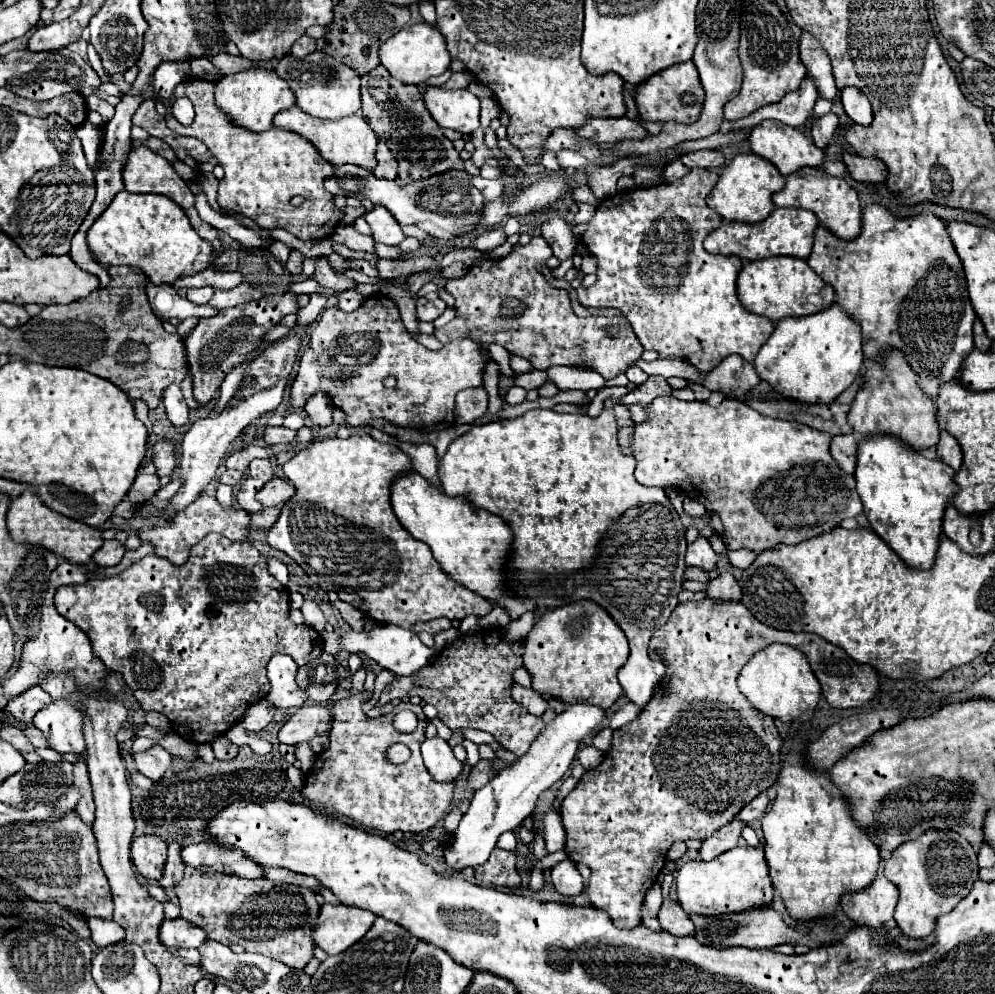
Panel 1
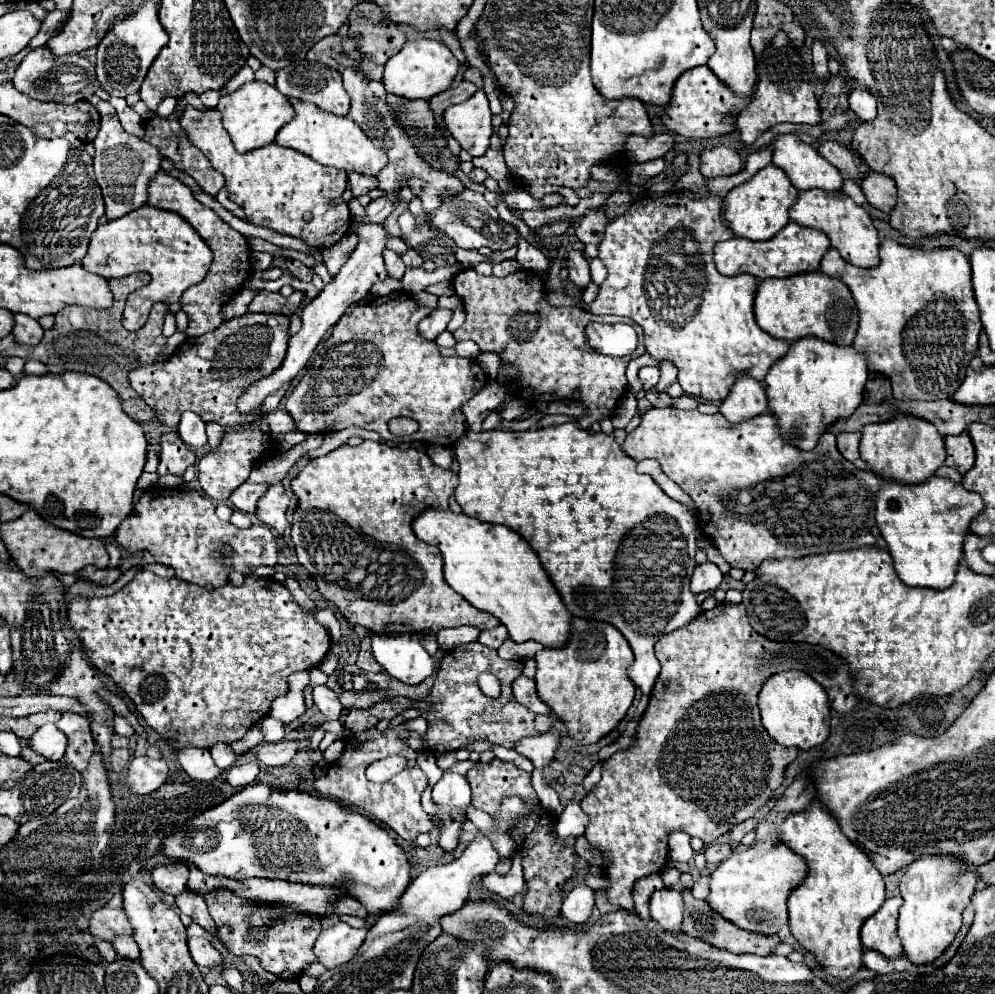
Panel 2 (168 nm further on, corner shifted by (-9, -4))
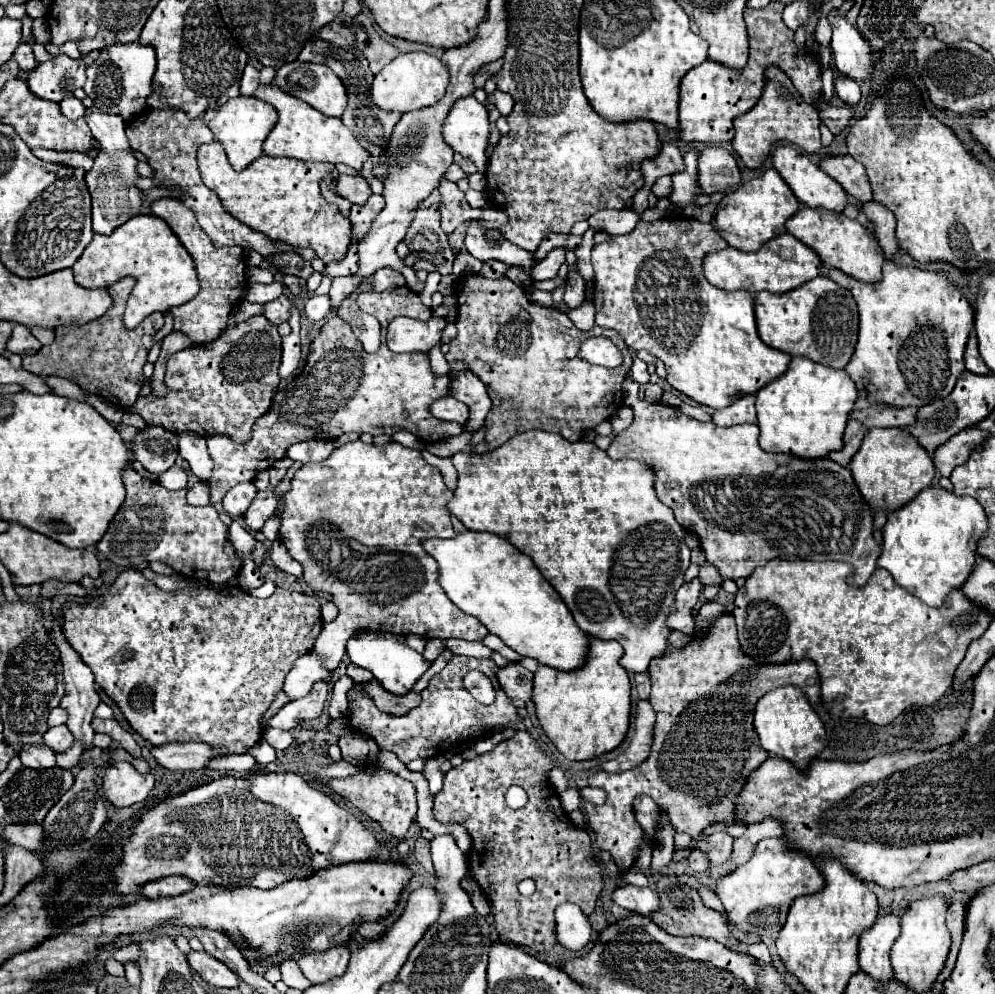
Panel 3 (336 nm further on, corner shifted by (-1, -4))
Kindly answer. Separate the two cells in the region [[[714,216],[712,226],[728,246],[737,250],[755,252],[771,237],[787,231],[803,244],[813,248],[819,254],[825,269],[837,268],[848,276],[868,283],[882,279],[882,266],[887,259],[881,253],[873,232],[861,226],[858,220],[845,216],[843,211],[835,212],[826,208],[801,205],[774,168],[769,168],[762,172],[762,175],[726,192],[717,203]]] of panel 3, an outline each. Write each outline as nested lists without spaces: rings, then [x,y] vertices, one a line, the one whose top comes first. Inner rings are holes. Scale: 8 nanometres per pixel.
[[[774,168],[762,172],[762,175],[751,181],[738,185],[726,192],[717,203],[717,212],[712,226],[724,238],[728,246],[743,252],[759,250],[771,237],[786,232],[785,222],[802,206],[789,185]]]
[[[802,205],[791,218],[787,219],[785,227],[789,234],[819,254],[825,269],[837,268],[848,276],[868,283],[882,279],[882,266],[887,259],[881,253],[876,237],[869,228],[861,226],[856,219],[848,218],[843,211],[835,212],[826,208],[810,208]]]

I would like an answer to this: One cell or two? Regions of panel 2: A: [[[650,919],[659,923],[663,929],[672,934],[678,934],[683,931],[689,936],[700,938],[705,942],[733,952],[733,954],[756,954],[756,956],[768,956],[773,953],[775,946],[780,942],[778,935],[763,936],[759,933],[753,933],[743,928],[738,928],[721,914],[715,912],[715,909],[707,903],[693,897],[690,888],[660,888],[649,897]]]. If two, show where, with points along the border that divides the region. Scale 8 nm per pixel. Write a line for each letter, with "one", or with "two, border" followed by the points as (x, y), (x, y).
A: two, border (680, 889), (683, 905), (682, 921), (680, 923), (682, 930)

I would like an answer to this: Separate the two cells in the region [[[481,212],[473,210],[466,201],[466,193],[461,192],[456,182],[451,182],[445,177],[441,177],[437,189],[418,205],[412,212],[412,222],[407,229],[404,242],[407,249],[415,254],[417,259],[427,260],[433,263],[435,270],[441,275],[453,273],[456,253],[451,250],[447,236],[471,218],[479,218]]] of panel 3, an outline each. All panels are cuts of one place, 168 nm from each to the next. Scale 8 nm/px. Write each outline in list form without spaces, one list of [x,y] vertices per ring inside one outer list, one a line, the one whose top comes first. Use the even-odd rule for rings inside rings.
[[[441,177],[437,189],[440,194],[438,213],[440,214],[440,224],[443,232],[447,235],[461,226],[471,218],[479,218],[481,212],[473,210],[466,201],[466,193],[461,192],[456,182],[451,182],[445,177]]]
[[[438,189],[433,190],[431,195],[418,205],[418,208],[412,212],[412,222],[407,229],[404,242],[406,242],[407,249],[415,254],[417,259],[427,260],[433,263],[435,270],[441,275],[448,275],[453,273],[454,260],[456,253],[451,250],[447,240],[447,233],[443,232],[440,224],[440,214],[438,213],[438,206],[440,203],[440,194]]]

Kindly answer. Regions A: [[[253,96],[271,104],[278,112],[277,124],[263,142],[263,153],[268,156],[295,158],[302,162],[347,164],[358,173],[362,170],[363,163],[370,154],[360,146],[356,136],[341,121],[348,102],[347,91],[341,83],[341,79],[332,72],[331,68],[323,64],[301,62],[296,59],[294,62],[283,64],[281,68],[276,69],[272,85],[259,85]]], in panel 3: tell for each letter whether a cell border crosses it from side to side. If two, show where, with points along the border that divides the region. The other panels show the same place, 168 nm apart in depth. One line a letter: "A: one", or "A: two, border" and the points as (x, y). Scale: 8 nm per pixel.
A: two, border (271, 85), (276, 85), (280, 89), (303, 99), (327, 115), (340, 117)

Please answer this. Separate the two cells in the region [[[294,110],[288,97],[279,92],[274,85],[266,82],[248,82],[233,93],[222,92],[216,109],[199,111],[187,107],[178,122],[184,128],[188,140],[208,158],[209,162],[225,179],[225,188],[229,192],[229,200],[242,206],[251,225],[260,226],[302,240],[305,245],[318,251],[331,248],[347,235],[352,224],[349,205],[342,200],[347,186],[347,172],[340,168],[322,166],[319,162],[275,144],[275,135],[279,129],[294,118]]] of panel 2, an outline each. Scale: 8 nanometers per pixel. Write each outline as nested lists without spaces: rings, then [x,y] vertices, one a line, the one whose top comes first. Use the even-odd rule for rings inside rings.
[[[260,81],[248,82],[233,93],[222,92],[216,109],[220,112],[223,128],[229,133],[235,151],[241,154],[273,143],[279,129],[290,122],[295,114],[288,97],[274,85]]]
[[[187,107],[178,122],[188,140],[223,175],[228,199],[242,206],[251,225],[297,238],[318,251],[331,248],[347,235],[352,218],[348,203],[342,200],[348,180],[345,170],[322,166],[302,152],[275,142],[249,153],[236,152],[217,109],[202,112]]]

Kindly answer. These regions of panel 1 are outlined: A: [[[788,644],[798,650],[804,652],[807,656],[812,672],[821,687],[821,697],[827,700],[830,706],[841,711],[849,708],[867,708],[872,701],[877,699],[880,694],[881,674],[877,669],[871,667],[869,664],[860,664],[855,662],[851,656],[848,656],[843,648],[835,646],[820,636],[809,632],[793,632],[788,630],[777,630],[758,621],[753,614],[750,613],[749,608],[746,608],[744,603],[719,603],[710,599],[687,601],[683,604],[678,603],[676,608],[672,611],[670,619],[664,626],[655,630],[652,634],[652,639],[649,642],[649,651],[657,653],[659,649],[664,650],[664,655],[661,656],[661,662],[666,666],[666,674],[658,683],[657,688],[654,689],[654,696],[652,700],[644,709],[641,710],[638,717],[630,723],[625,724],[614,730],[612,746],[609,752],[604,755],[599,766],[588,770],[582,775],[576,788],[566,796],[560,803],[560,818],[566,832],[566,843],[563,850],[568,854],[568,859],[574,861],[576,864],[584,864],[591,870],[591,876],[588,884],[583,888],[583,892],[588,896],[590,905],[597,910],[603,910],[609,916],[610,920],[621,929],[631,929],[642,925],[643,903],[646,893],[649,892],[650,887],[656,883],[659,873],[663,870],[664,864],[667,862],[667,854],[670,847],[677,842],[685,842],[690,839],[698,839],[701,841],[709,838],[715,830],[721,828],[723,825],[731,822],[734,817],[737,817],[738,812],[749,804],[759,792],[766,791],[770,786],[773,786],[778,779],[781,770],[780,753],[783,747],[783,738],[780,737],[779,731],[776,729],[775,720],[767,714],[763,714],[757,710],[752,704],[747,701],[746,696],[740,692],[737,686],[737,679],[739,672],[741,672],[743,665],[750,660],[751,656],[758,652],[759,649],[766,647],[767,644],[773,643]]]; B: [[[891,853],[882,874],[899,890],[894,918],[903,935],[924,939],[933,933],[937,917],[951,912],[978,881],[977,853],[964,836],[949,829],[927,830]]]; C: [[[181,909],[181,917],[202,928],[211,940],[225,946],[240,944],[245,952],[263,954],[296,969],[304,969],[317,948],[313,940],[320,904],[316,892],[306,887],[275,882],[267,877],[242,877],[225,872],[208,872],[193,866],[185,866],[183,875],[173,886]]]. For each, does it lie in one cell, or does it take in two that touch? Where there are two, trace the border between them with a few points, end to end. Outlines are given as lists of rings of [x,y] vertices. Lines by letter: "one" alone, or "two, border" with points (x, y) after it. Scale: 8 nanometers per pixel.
A: one
B: one
C: one

